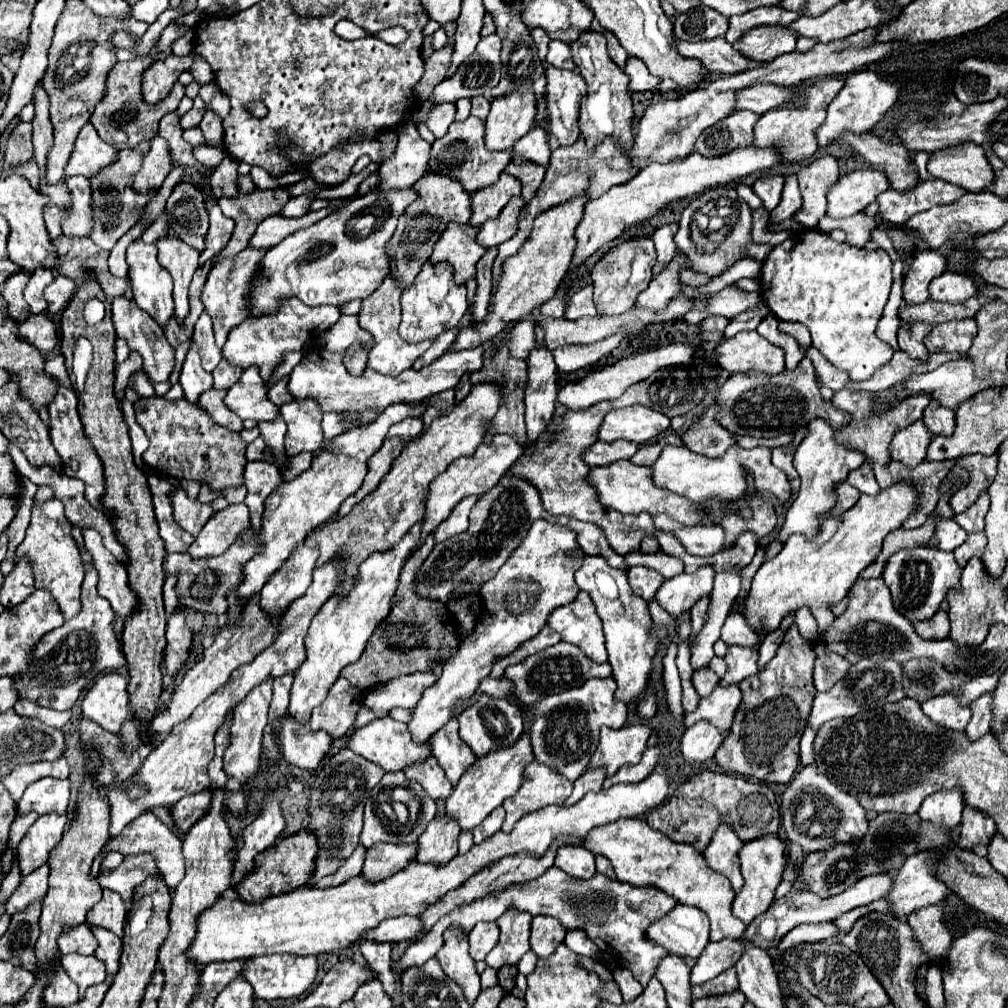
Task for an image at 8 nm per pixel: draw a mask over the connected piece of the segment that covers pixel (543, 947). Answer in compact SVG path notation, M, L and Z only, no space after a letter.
M535 916L531 922L531 950L543 958L551 956L565 938L565 928L551 916Z

